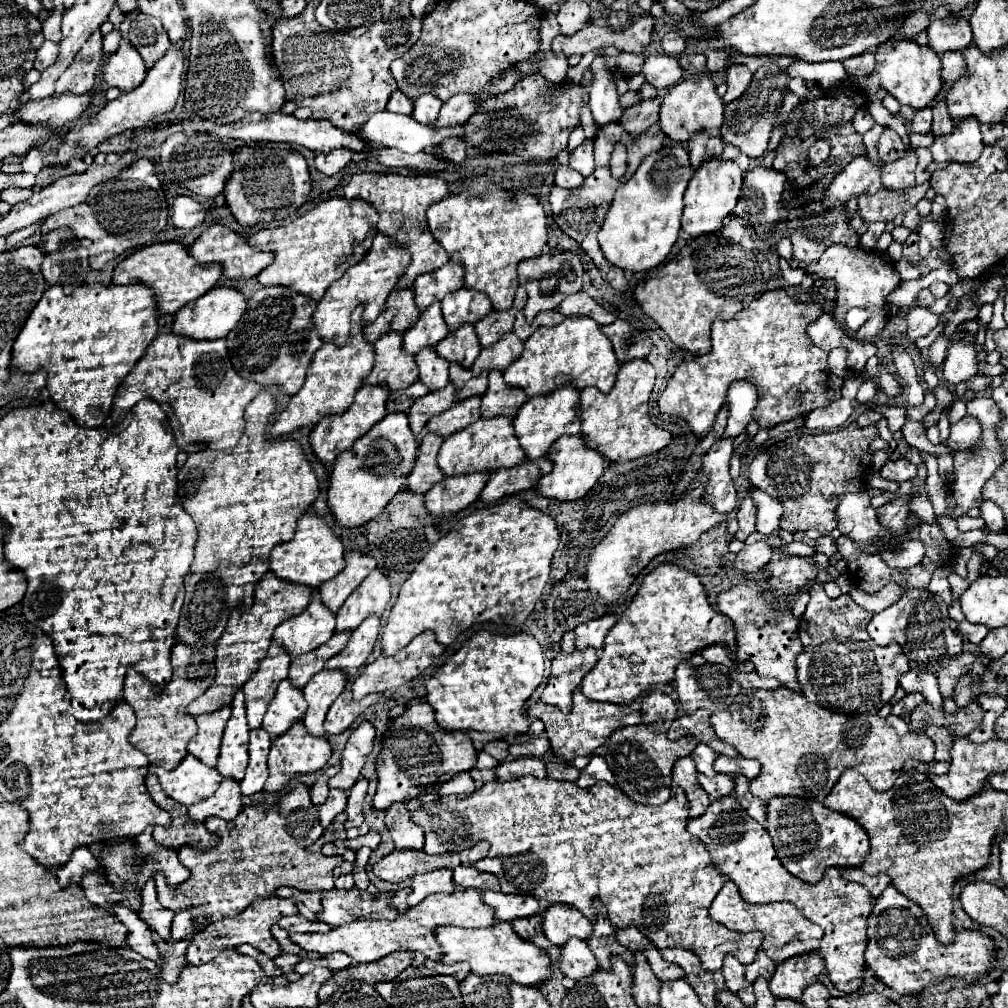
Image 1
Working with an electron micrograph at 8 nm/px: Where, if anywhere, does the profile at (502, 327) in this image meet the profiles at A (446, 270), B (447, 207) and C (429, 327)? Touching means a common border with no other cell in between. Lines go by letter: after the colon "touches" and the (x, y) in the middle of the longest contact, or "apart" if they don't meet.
A: apart
B: touches (512, 302)
C: apart

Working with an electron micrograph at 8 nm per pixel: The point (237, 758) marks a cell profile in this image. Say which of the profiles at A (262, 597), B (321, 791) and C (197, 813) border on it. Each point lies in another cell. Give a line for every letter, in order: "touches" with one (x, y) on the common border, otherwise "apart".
A: touches (233, 695)
B: apart
C: touches (232, 777)

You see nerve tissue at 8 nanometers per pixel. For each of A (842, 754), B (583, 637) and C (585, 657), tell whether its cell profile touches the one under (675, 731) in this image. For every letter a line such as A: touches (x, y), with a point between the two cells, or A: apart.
A: touches (712, 728)
B: apart
C: apart

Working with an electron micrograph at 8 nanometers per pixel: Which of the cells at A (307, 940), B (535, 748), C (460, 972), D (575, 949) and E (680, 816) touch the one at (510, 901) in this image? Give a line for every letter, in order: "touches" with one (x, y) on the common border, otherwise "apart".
A: touches (488, 907)
B: apart
C: apart
D: apart
E: touches (520, 893)

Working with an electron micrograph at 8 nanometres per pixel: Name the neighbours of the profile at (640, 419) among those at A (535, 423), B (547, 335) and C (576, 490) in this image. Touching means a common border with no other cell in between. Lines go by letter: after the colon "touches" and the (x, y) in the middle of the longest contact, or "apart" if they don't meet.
A: touches (578, 412)
B: touches (599, 388)
C: touches (594, 447)

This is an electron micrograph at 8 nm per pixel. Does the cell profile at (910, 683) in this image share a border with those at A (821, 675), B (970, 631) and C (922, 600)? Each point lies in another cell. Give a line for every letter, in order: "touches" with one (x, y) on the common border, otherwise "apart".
A: touches (901, 673)
B: apart
C: touches (922, 669)

